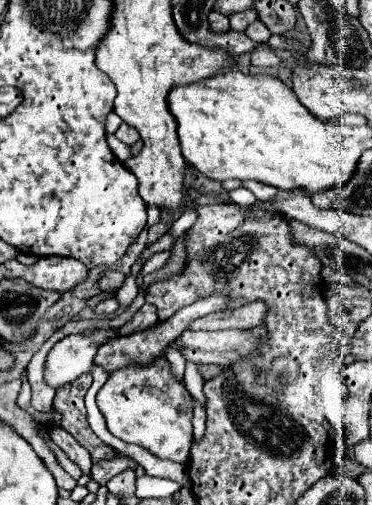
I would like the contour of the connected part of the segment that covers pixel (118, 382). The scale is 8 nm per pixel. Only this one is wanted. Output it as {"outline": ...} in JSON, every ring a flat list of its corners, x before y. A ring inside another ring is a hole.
{"outline":[[161,355,151,363,131,363,113,371,97,393,97,407,105,417,111,435,125,443,135,443,159,459,185,463,193,443,191,419,193,399,185,383,171,371,171,363]]}

